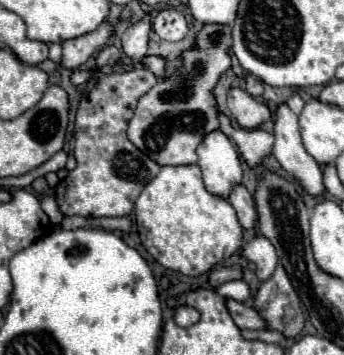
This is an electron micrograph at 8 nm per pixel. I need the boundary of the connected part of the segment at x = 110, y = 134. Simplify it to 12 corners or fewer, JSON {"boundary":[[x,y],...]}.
{"boundary":[[146,68],[100,74],[74,124],[62,214],[128,216],[160,166],[126,138]]}

